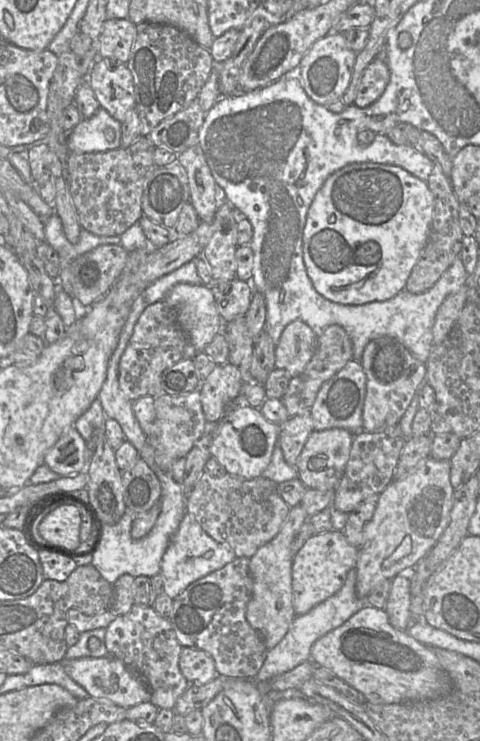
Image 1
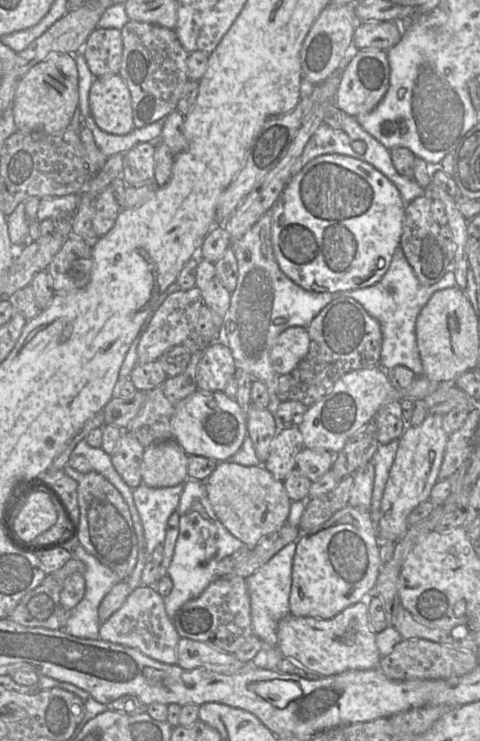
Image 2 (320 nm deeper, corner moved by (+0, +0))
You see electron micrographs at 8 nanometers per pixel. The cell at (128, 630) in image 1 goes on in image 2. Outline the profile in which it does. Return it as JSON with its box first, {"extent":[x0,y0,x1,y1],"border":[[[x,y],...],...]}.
{"extent":[99,585,180,664],"border":[[[141,585],[134,589],[122,606],[100,624],[99,636],[104,641],[135,648],[162,663],[177,664],[176,647],[180,636],[165,611],[163,597],[153,586]]]}

